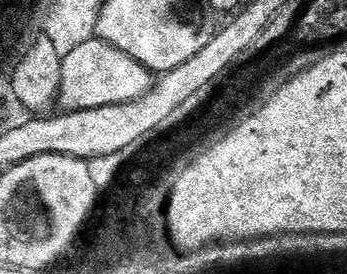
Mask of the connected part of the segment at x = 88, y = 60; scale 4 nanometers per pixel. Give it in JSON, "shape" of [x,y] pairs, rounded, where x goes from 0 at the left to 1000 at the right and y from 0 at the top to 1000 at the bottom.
{"shape":[[[265,142],[219,168],[176,223],[179,310],[170,369],[173,380],[187,380],[184,394],[199,405],[401,365],[447,299],[444,270],[424,241],[406,237],[378,201],[288,142]]]}

